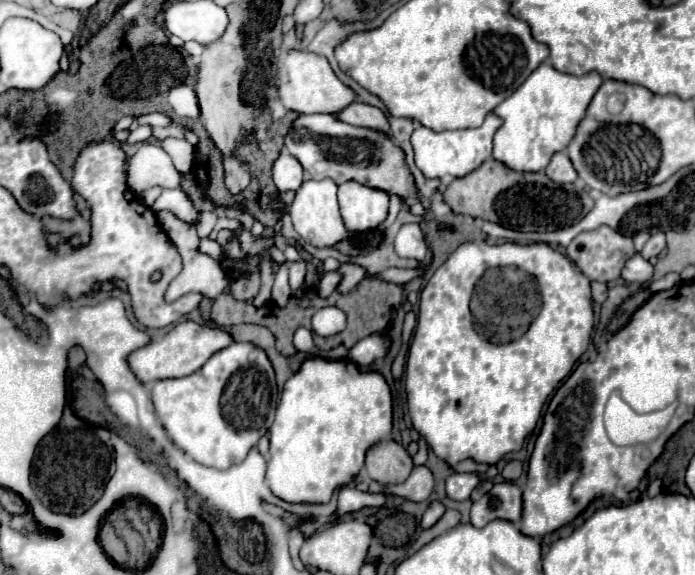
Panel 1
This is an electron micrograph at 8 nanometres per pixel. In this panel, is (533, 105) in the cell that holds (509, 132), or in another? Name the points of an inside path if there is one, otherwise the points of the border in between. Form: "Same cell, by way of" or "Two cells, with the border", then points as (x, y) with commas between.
Same cell, by way of (521, 119)

